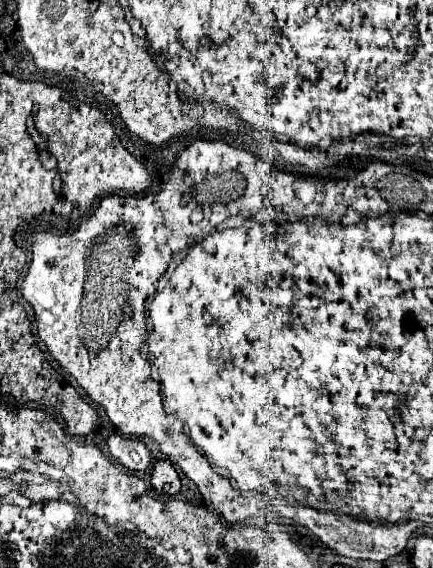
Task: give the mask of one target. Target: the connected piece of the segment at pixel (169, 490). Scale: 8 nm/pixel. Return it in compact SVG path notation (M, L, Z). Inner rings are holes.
M158 460L154 464L152 476L150 476L150 484L152 484L152 490L156 494L174 496L174 494L180 492L180 478L178 478L178 472L174 470L170 460Z

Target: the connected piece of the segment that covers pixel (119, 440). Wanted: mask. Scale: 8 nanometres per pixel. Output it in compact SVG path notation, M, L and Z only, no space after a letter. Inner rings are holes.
M112 434L106 440L110 454L128 470L146 470L150 464L150 450L144 442L134 438L124 438L120 434Z

